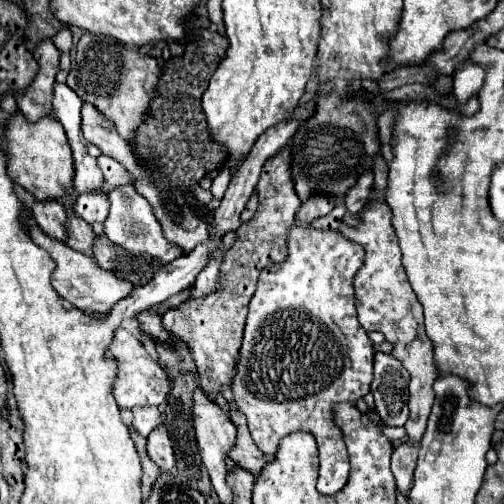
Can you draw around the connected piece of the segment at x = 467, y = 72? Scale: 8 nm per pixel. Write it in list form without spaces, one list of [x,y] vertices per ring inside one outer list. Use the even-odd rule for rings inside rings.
[[[463,62],[463,66],[459,70],[455,70],[453,74],[453,96],[457,98],[459,104],[467,102],[471,96],[475,96],[479,92],[479,88],[483,86],[485,80],[485,72],[483,68],[479,68],[473,62]]]

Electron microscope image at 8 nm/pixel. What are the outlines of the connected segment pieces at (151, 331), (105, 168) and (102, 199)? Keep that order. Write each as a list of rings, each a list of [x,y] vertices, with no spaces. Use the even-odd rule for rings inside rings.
[[[141,310],[139,314],[135,314],[135,318],[139,320],[141,332],[145,336],[149,336],[151,342],[169,342],[169,334],[161,326],[161,316],[159,314],[151,314],[149,310]]]
[[[101,154],[97,158],[97,166],[101,168],[103,180],[107,186],[123,186],[123,184],[131,184],[131,180],[133,180],[133,176],[117,160],[111,160],[105,154]]]
[[[95,190],[95,192],[85,192],[77,196],[75,200],[75,214],[83,218],[85,222],[105,222],[109,214],[109,198],[107,192]]]

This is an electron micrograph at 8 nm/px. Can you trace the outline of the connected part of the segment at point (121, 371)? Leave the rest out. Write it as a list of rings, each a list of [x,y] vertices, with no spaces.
[[[117,328],[115,336],[111,340],[111,346],[107,348],[107,356],[115,358],[117,362],[117,378],[113,384],[113,396],[119,406],[133,408],[133,406],[159,406],[167,392],[171,390],[171,382],[167,372],[149,356],[145,346],[125,328]]]

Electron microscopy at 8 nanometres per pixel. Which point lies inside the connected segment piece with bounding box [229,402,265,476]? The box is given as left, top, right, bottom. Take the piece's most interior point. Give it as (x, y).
(244, 452)

